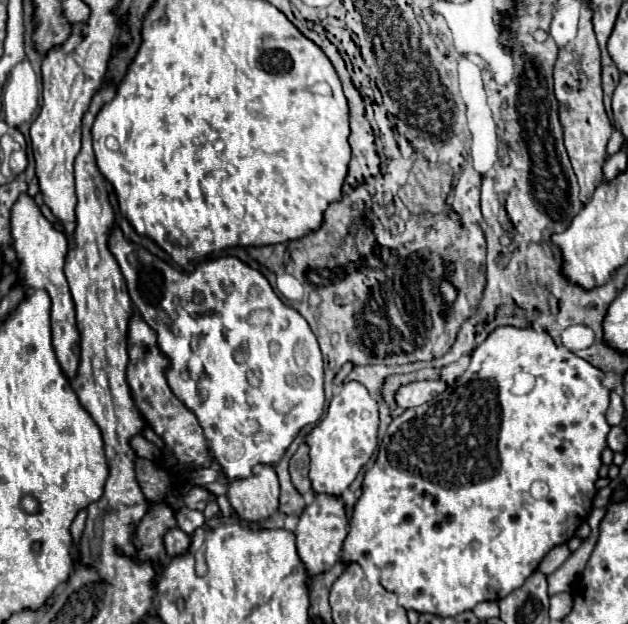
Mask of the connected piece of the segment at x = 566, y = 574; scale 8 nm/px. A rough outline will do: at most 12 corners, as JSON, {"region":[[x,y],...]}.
{"region":[[611,500],[588,518],[591,536],[549,574],[549,596],[571,592],[597,544]]}

